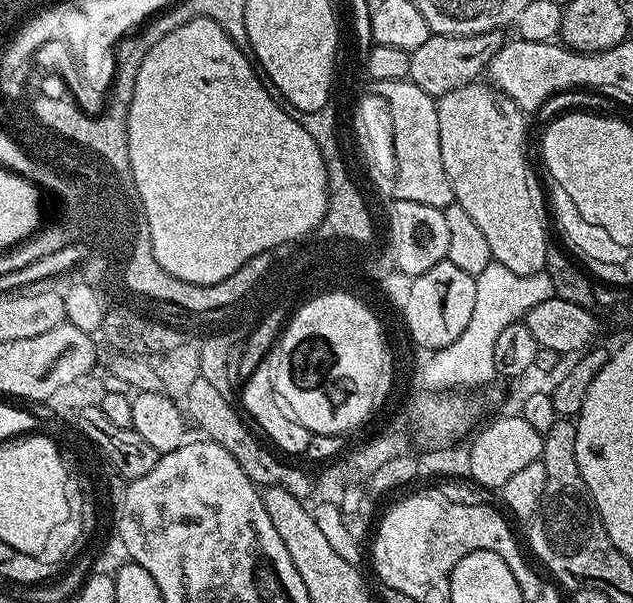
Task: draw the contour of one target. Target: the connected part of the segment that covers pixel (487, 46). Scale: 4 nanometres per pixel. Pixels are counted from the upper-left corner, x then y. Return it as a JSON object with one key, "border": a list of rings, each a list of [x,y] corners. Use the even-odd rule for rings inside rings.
{"border":[[[501,32],[481,33],[480,35],[444,35],[433,34],[422,46],[416,47],[410,54],[409,80],[420,91],[424,91],[435,99],[442,97],[456,87],[477,82],[478,77],[487,72],[490,60],[500,51],[504,44]]]}

